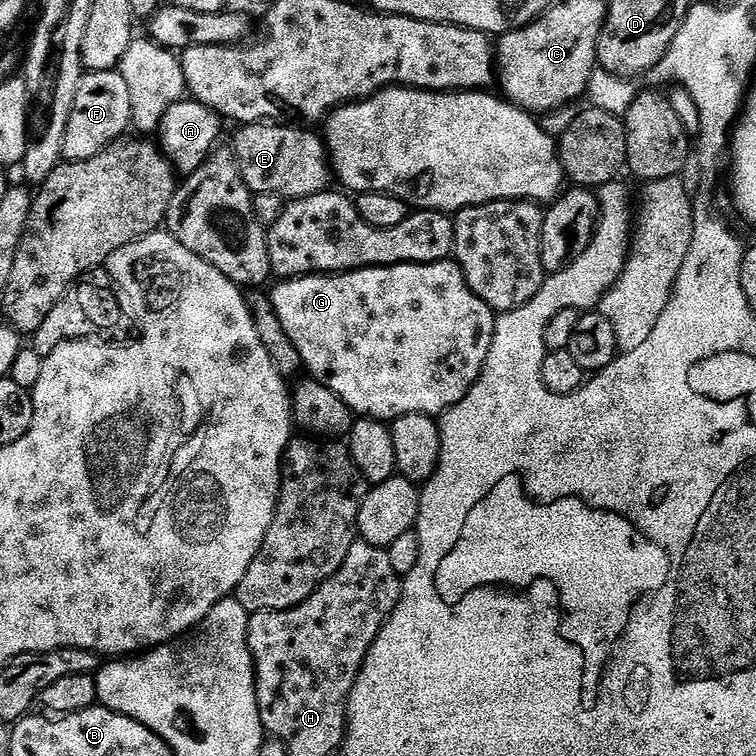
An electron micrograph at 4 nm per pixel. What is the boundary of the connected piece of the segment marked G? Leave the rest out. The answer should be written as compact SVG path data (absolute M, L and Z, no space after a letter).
M451 259L439 260L436 264L390 264L386 268L359 268L356 272L339 274L317 274L315 276L299 276L296 280L280 280L276 289L271 289L272 305L278 314L278 322L290 334L290 342L298 350L307 375L326 386L334 394L338 394L341 402L357 417L371 418L391 422L402 414L426 414L433 418L444 415L448 409L462 402L466 394L475 386L480 378L480 371L486 362L486 354L490 354L490 342L494 338L494 326L497 313L493 312L466 282L460 265Z

